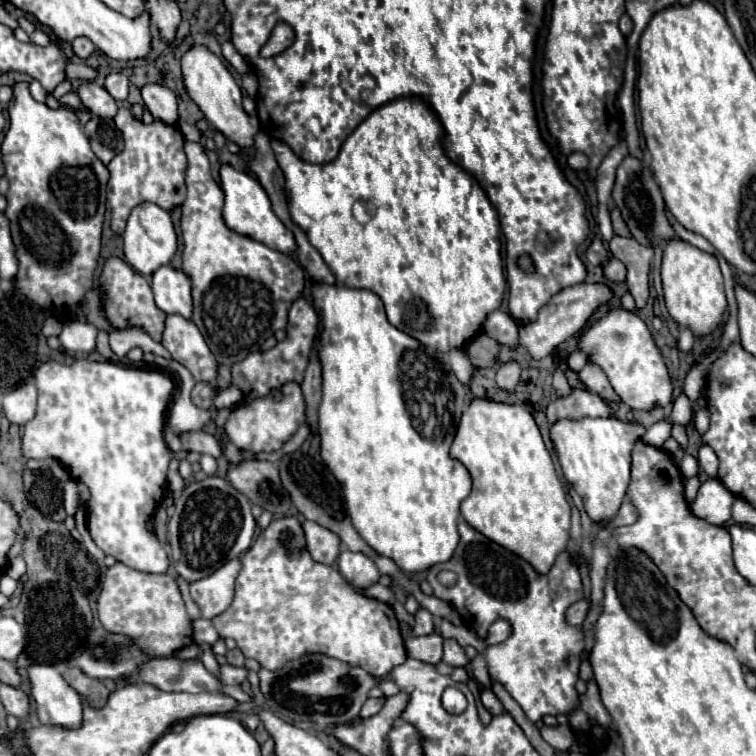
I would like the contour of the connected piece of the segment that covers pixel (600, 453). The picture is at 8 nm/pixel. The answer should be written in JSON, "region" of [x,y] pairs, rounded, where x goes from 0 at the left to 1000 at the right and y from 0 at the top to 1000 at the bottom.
{"region":[[[774,552],[766,557],[742,554],[729,565],[729,581],[734,586],[745,628],[771,660],[774,676],[784,692],[795,692],[816,681],[835,634],[835,597],[851,573],[851,562],[819,557],[813,552]]]}

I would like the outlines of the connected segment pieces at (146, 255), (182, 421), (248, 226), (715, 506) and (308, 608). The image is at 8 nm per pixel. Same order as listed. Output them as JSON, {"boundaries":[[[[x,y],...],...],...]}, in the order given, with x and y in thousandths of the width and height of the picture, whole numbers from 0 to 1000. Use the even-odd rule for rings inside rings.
{"boundaries":[[[[184,269],[168,290],[168,303],[163,308],[163,321],[165,321],[168,348],[179,358],[184,358],[187,364],[197,366],[205,356],[210,356],[213,351],[221,351],[234,332],[234,311],[231,311],[224,282],[213,274],[208,274],[205,269]]],[[[192,467],[192,480],[202,480],[205,485],[229,493],[231,501],[231,522],[229,522],[229,533],[226,533],[226,544],[224,544],[224,565],[229,567],[229,573],[255,573],[255,570],[266,570],[276,557],[279,557],[279,546],[258,538],[253,530],[253,515],[258,509],[255,499],[250,496],[250,491],[229,478],[229,475],[218,475],[218,472],[208,472],[202,467]]],[[[298,216],[292,218],[292,250],[298,255],[298,274],[295,274],[295,290],[303,303],[311,308],[327,311],[343,321],[351,321],[358,329],[366,329],[372,335],[388,335],[390,332],[390,316],[388,308],[366,290],[366,284],[358,276],[356,261],[351,258],[351,250],[335,237],[332,231],[313,226],[308,218]]],[[[935,634],[927,639],[919,663],[911,665],[911,673],[919,684],[933,687],[940,694],[959,694],[967,687],[967,668],[972,657],[956,644],[951,634]]],[[[393,684],[358,689],[358,694],[345,702],[329,729],[324,729],[319,742],[321,750],[313,761],[311,792],[303,800],[303,843],[311,845],[324,869],[340,872],[348,885],[366,888],[380,874],[396,872],[398,866],[427,864],[467,882],[478,882],[493,896],[507,896],[522,880],[538,872],[528,824],[517,800],[470,784],[470,779],[451,763],[443,750],[414,742],[403,726],[401,700]]]]}

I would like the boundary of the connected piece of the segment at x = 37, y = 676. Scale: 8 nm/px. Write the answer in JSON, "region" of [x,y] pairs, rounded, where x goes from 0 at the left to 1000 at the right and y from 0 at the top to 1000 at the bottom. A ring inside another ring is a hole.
{"region":[[[44,877],[36,882],[36,893],[54,956],[91,964],[107,959],[107,922],[94,906],[89,906],[73,880]]]}

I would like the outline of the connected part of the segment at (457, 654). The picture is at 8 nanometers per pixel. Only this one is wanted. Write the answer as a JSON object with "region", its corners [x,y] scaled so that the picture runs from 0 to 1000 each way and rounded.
{"region":[[[602,845],[586,848],[586,874],[594,877],[597,882],[615,882],[620,877],[612,856]]]}

